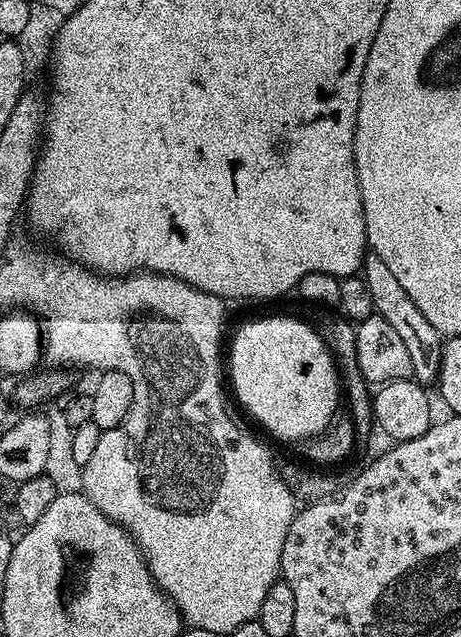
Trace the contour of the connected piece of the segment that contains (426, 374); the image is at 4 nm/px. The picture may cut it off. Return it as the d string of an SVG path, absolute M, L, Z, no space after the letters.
M367 252L365 259L362 260L360 275L368 283L375 314L382 317L384 323L392 323L393 329L399 333L400 340L404 342L404 348L408 350L408 356L412 358L413 380L423 387L433 386L440 375L443 334L438 333L436 327L428 323L428 319L424 319L420 307L412 303L408 291L404 291L403 285L396 280L396 275L392 275L391 269L384 264L384 259L380 259L380 255Z

